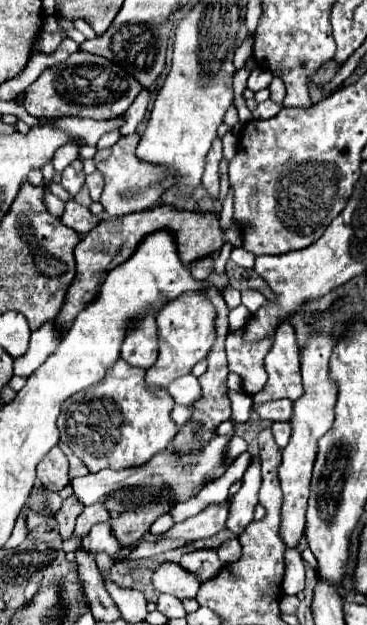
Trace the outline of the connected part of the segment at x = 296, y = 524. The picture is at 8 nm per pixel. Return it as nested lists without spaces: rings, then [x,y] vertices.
[[[313,335],[307,339],[305,349],[301,353],[301,375],[303,375],[305,393],[301,399],[293,403],[293,415],[291,415],[293,435],[287,447],[283,449],[283,463],[279,467],[279,479],[281,479],[281,489],[283,489],[281,537],[287,547],[297,547],[303,535],[311,469],[315,461],[315,443],[319,441],[319,437],[323,437],[329,431],[331,419],[333,419],[331,403],[335,403],[335,387],[331,387],[331,379],[327,379],[327,363],[329,363],[329,355],[333,347],[335,347],[335,337]]]

